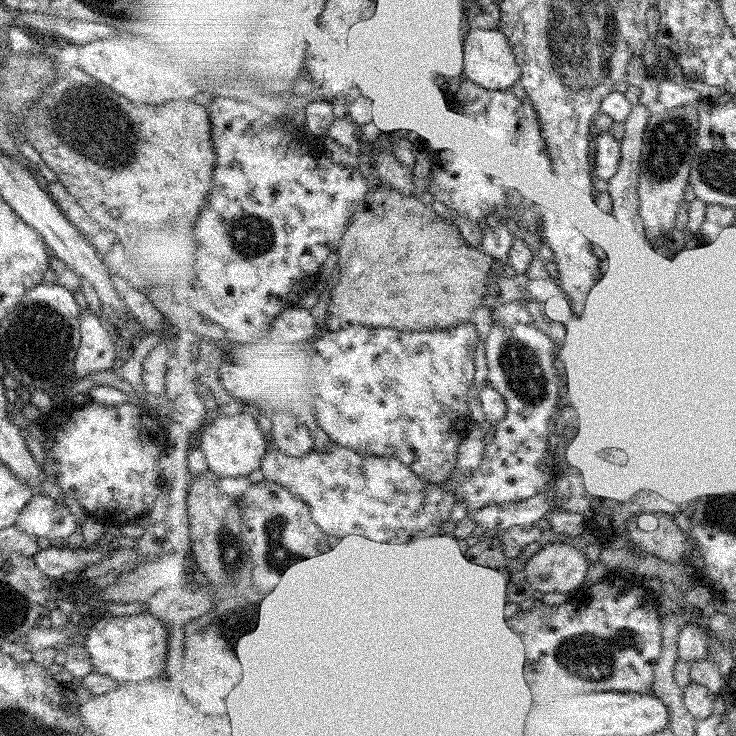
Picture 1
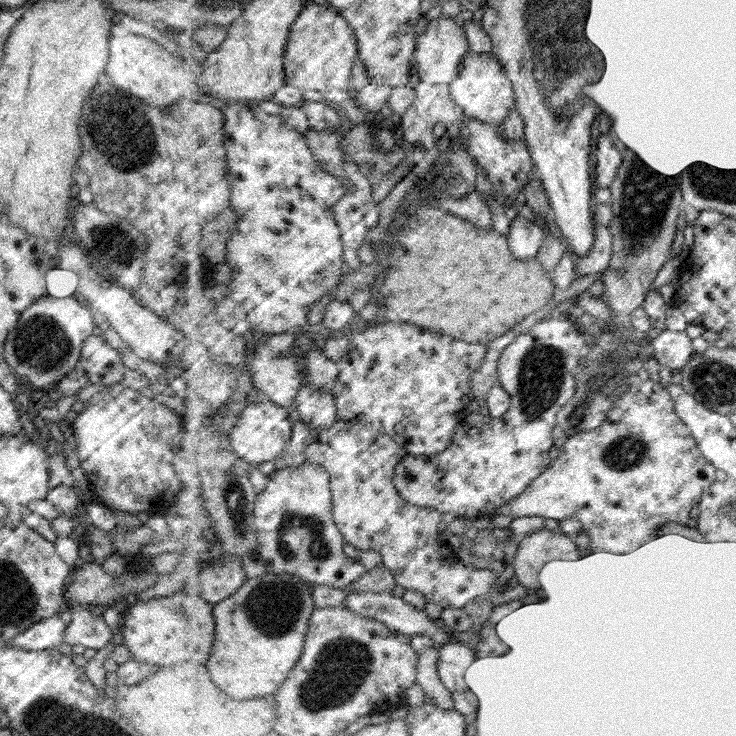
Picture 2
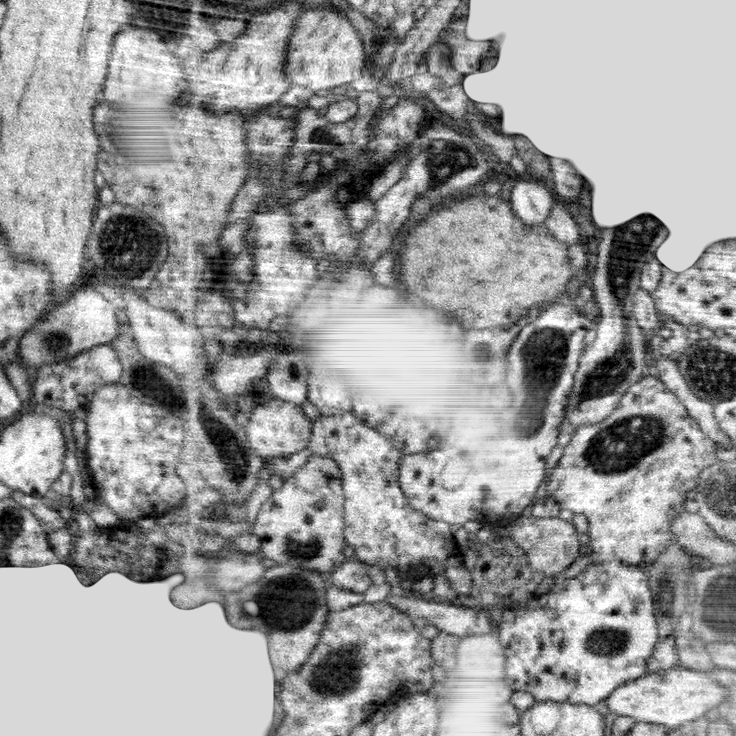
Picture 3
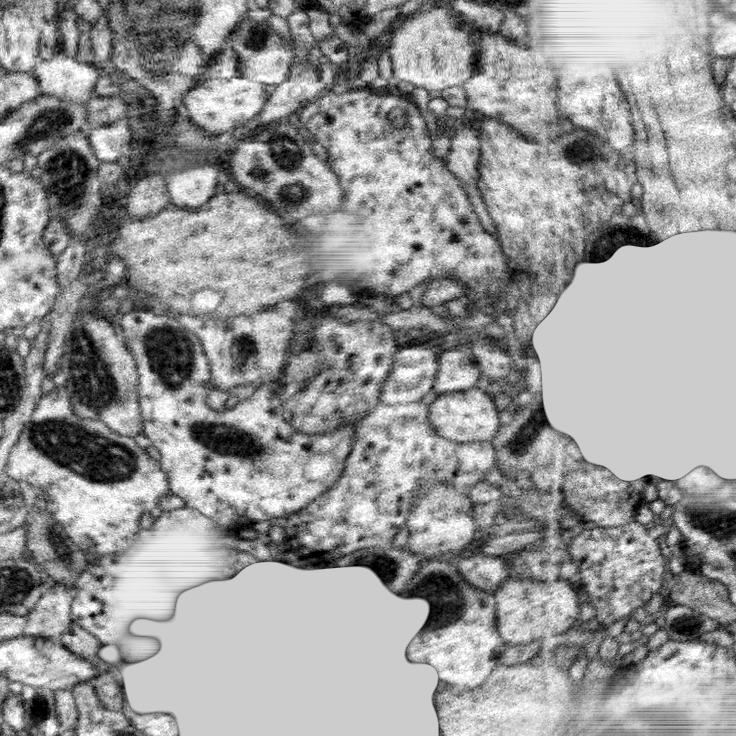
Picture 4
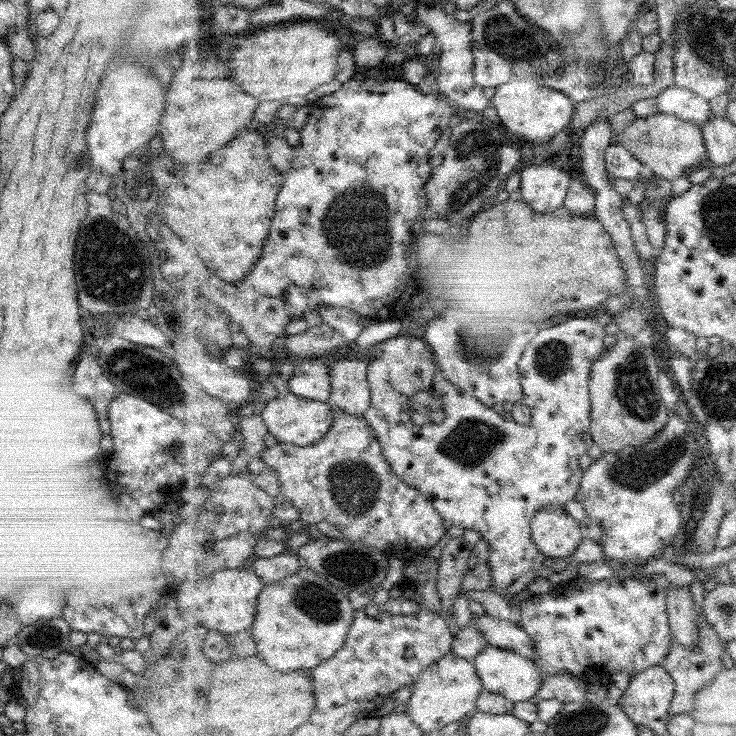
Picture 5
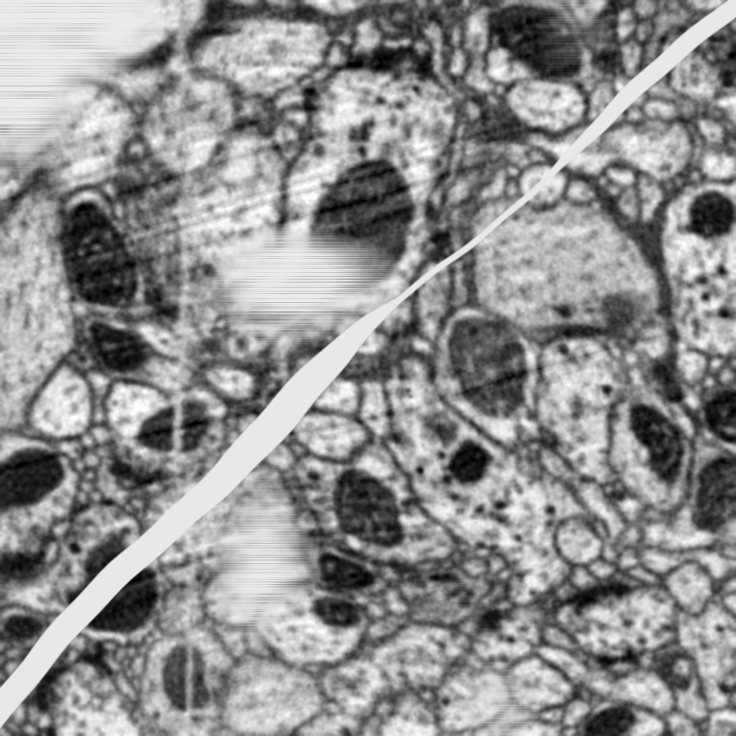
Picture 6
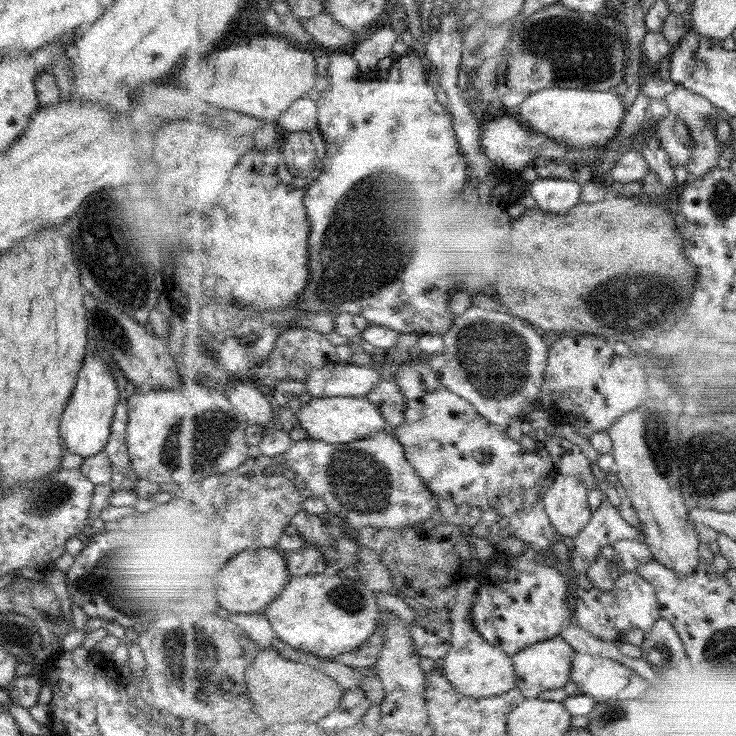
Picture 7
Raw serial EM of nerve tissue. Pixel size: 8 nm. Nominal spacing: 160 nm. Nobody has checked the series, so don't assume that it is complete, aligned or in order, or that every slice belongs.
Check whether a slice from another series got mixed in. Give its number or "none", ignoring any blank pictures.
none

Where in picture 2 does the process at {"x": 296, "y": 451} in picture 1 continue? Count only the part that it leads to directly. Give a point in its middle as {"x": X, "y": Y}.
{"x": 319, "y": 409}

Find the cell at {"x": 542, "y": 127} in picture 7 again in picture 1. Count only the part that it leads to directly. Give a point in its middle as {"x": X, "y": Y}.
{"x": 489, "y": 58}

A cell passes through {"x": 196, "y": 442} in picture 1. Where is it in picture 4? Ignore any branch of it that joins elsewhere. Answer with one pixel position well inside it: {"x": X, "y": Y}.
{"x": 469, "y": 415}

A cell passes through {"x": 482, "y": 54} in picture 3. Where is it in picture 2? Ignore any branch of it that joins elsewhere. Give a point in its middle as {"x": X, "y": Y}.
{"x": 444, "y": 45}

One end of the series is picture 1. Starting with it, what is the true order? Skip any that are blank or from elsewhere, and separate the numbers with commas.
1, 2, 3, 4, 5, 6, 7

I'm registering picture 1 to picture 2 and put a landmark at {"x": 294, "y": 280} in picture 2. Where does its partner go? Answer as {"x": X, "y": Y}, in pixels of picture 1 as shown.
{"x": 274, "y": 294}

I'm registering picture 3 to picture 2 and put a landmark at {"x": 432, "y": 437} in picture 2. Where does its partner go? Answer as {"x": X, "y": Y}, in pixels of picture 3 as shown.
{"x": 435, "y": 439}

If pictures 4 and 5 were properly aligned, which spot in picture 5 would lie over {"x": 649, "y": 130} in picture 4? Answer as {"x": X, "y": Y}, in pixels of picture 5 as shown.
{"x": 80, "y": 124}

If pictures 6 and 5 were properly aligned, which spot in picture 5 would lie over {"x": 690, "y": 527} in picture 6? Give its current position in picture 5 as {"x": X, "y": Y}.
{"x": 676, "y": 512}

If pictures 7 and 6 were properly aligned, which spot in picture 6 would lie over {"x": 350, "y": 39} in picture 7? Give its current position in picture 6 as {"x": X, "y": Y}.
{"x": 351, "y": 23}

